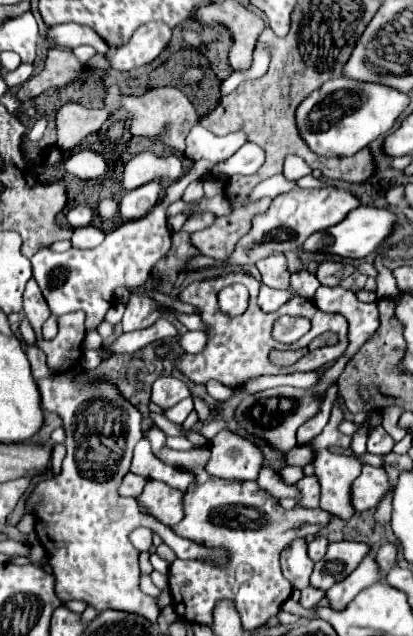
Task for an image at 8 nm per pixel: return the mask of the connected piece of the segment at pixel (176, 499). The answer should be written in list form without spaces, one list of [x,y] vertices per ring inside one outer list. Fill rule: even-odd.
[[[150,480],[142,494],[136,498],[138,506],[144,508],[150,516],[160,520],[166,526],[174,526],[184,518],[182,508],[182,492],[176,488],[170,488],[164,482]]]

